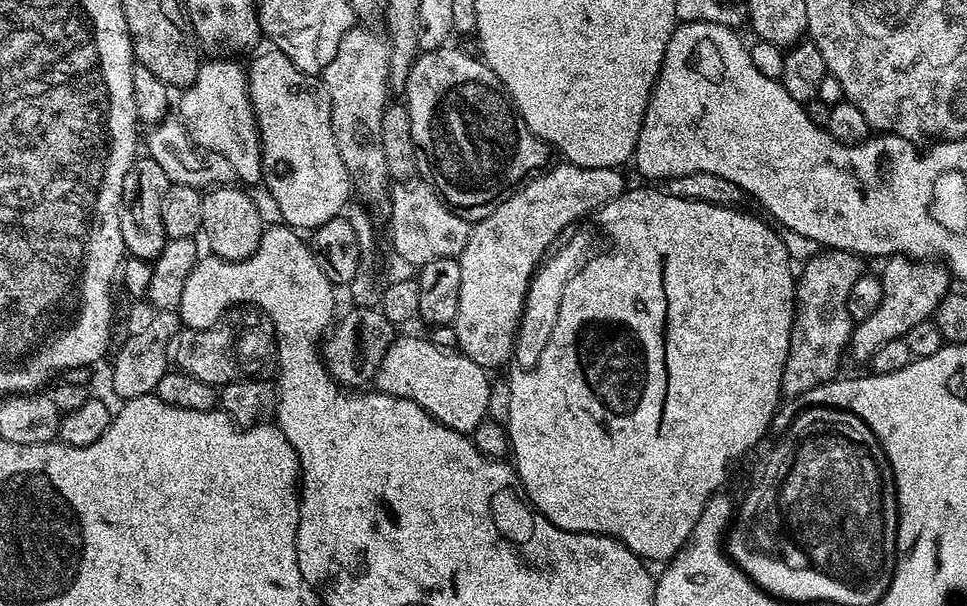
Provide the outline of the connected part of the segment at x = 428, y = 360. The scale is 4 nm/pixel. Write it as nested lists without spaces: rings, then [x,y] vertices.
[[[404,336],[401,340],[400,337],[393,339],[386,350],[386,358],[382,358],[382,366],[376,371],[374,388],[386,396],[400,396],[422,406],[422,410],[455,432],[471,434],[489,415],[492,388],[488,385],[488,376],[485,368],[459,350],[451,352],[428,340]]]

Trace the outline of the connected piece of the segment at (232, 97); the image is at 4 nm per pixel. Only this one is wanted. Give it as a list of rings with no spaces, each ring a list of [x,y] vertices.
[[[205,59],[198,70],[198,78],[194,78],[194,82],[179,96],[179,119],[186,126],[187,134],[196,146],[228,159],[241,181],[259,183],[263,177],[260,132],[257,130],[256,115],[248,96],[248,74],[245,65],[235,64],[232,60]]]

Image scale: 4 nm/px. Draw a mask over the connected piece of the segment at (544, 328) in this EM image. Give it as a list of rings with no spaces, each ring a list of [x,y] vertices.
[[[575,229],[568,239],[565,239],[545,260],[537,267],[528,284],[526,298],[523,304],[523,314],[520,316],[519,326],[516,328],[513,361],[521,371],[533,368],[546,350],[546,344],[553,334],[554,325],[558,318],[558,307],[561,306],[562,294],[574,274],[591,259],[594,238],[588,230]]]

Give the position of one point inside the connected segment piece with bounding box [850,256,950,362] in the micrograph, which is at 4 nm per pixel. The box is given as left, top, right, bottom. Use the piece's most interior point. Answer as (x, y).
(911, 291)

